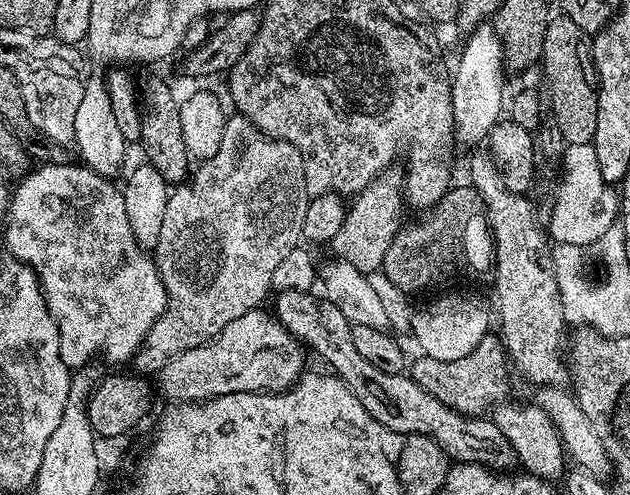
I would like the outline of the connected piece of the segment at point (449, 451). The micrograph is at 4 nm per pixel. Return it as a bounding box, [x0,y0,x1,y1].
[272,290,518,474]

